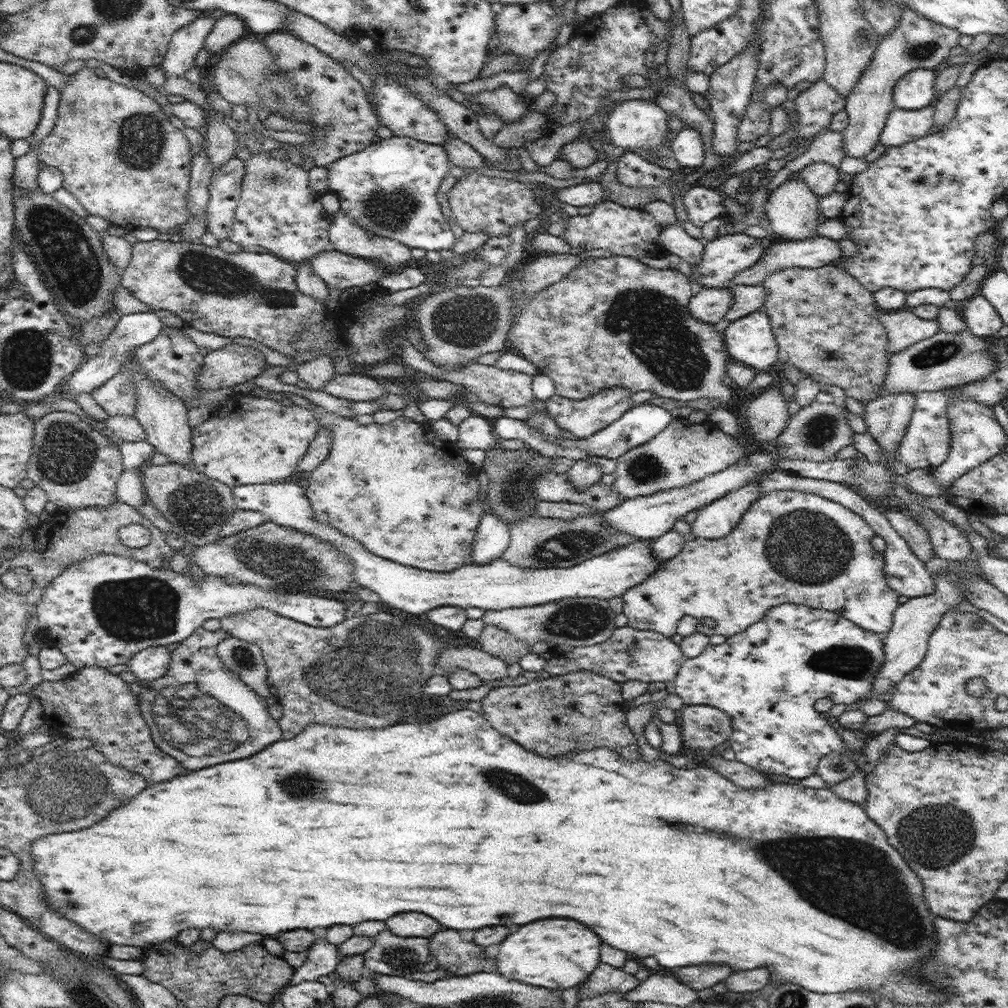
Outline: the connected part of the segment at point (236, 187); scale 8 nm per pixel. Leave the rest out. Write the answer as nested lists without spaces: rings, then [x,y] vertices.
[[[237,156],[225,162],[219,170],[213,170],[209,180],[207,202],[207,232],[221,244],[227,242],[227,230],[231,230],[233,212],[241,196],[241,178],[245,174],[245,162]]]

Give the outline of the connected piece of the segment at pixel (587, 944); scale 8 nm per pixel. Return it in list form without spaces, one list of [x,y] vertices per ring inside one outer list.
[[[545,918],[519,926],[499,944],[497,974],[555,992],[583,984],[599,964],[599,938],[569,918]]]

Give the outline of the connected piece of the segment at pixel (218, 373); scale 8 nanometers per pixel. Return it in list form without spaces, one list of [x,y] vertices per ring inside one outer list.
[[[227,344],[205,356],[205,364],[197,374],[197,390],[233,388],[235,384],[257,378],[263,370],[265,358],[261,352],[241,344]]]

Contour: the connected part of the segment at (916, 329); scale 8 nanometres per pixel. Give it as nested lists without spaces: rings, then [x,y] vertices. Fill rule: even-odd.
[[[879,312],[879,324],[887,334],[889,356],[907,350],[923,338],[931,338],[939,332],[937,320],[921,320],[913,312]]]

